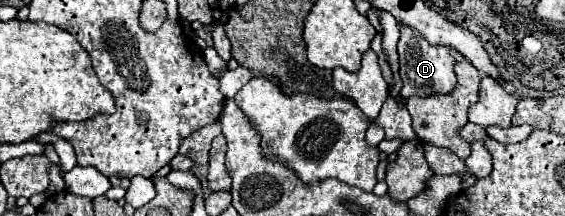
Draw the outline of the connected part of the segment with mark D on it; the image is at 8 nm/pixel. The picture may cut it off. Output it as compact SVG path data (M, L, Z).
M399 23L399 73L403 79L403 91L401 97L411 97L411 95L431 95L431 93L451 93L449 89L455 87L455 75L453 75L453 55L451 49L445 45L431 45L429 41L425 41L425 37L421 37L419 31L405 27L403 23Z

